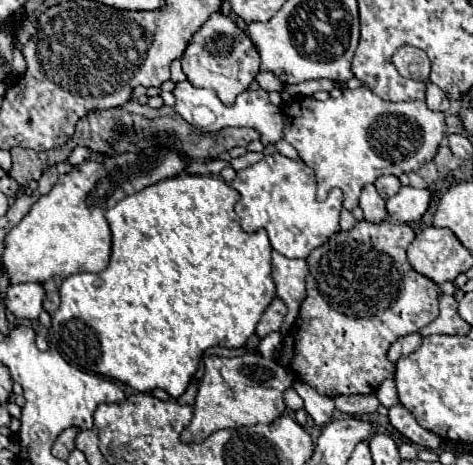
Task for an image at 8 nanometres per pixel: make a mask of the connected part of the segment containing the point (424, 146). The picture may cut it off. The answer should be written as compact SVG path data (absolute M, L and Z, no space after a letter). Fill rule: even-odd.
M345 88L339 98L329 98L319 102L315 98L299 98L283 108L283 124L285 124L285 140L297 148L301 160L315 170L317 176L317 200L325 200L331 188L343 190L343 206L353 210L359 204L359 194L363 186L373 184L381 174L395 174L409 170L419 170L427 164L443 140L447 126L445 114L433 112L425 106L425 102L387 102L373 94L367 88Z

